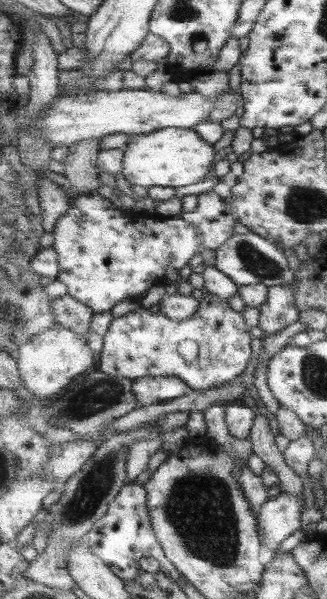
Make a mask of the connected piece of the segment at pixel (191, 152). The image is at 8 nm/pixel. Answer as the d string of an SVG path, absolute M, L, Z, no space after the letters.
M168 127L132 137L124 153L122 174L130 185L180 188L208 178L214 156L213 144L204 142L195 129Z

